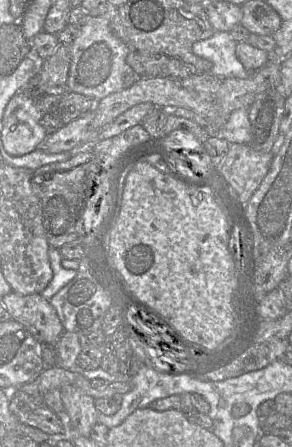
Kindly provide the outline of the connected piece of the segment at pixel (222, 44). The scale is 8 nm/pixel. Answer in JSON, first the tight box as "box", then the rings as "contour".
{"box":[192,31,250,79],"contour":[[[216,31],[212,37],[195,42],[192,51],[212,63],[213,75],[222,79],[231,77],[244,79],[250,72],[236,56],[237,44],[229,32]]]}

